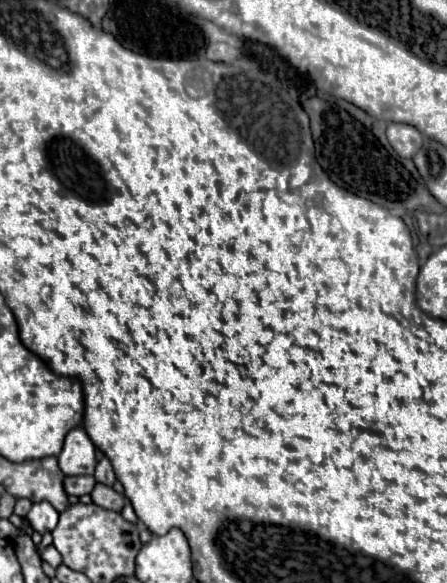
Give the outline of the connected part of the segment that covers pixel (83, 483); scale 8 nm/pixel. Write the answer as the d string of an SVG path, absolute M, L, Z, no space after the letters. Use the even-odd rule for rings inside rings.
M81 475L81 477L65 477L65 491L69 495L81 497L81 495L89 495L95 487L95 477L91 475Z

